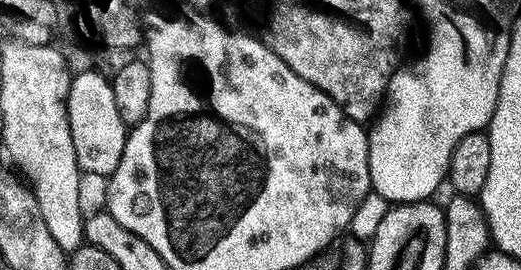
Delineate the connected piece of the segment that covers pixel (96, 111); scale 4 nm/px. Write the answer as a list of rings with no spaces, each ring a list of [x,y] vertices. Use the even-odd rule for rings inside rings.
[[[94,68],[73,75],[69,88],[67,114],[71,127],[72,143],[81,173],[107,177],[119,166],[120,156],[126,147],[128,128],[117,111],[111,79]]]

